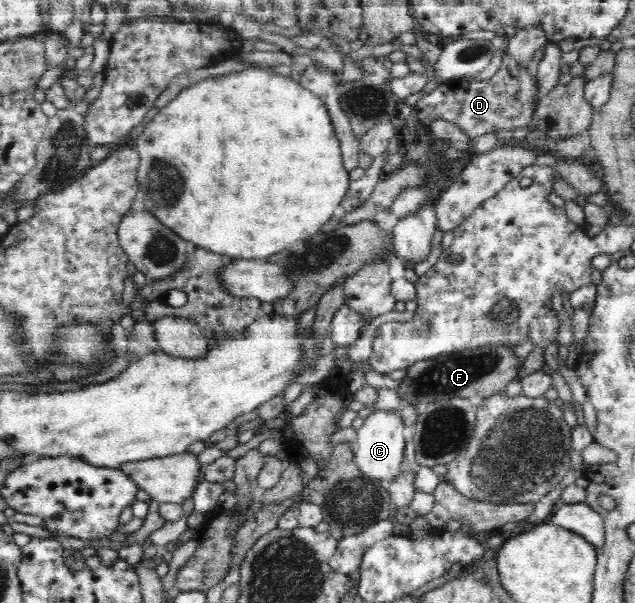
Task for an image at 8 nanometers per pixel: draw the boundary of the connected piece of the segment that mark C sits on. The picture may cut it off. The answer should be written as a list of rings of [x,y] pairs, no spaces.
[[[375,411],[365,419],[361,429],[357,430],[357,453],[354,457],[361,474],[371,479],[379,479],[387,484],[402,475],[406,441],[403,437],[405,424],[397,415]]]

